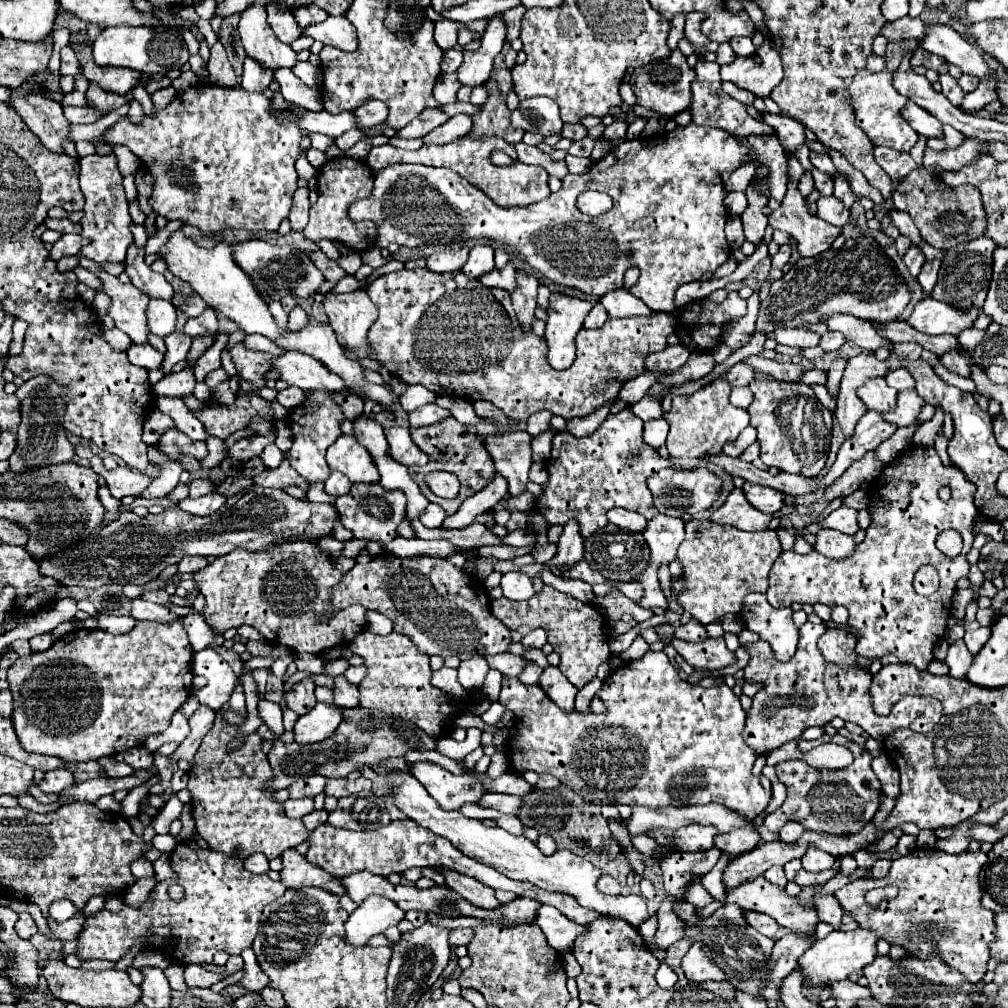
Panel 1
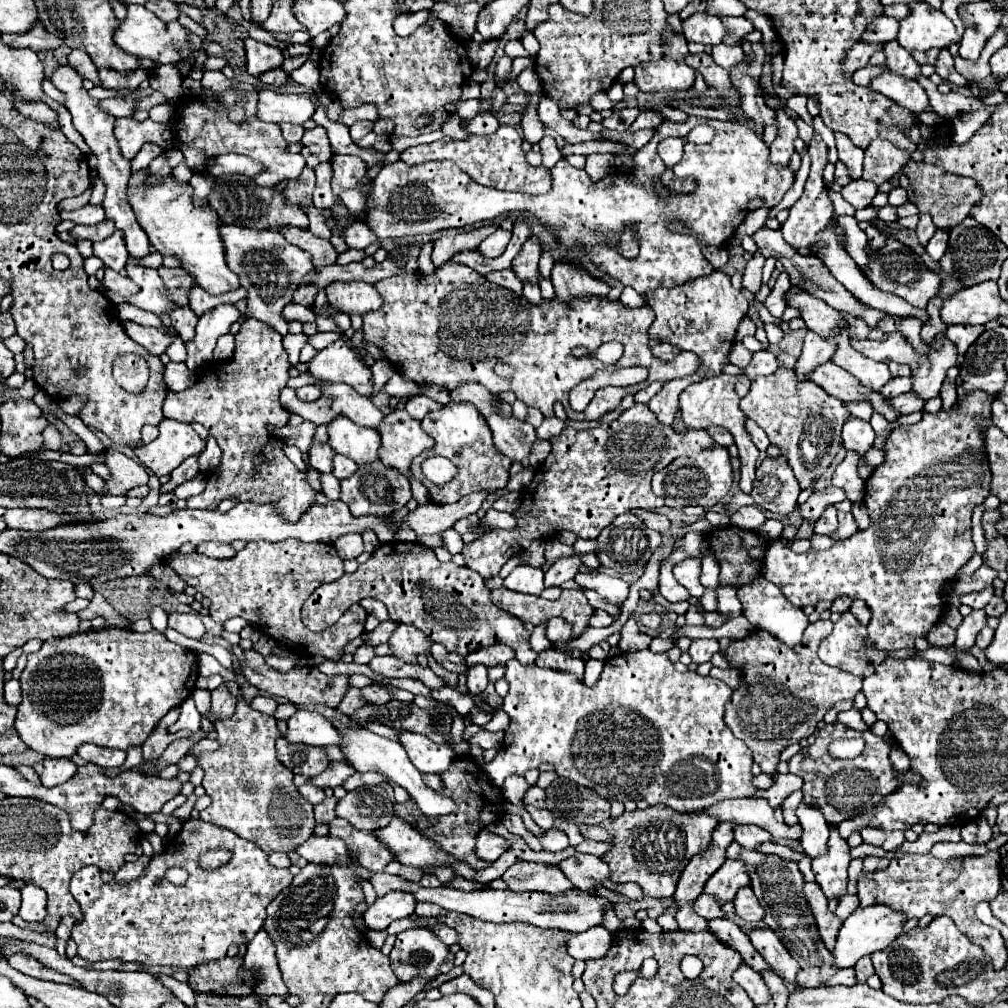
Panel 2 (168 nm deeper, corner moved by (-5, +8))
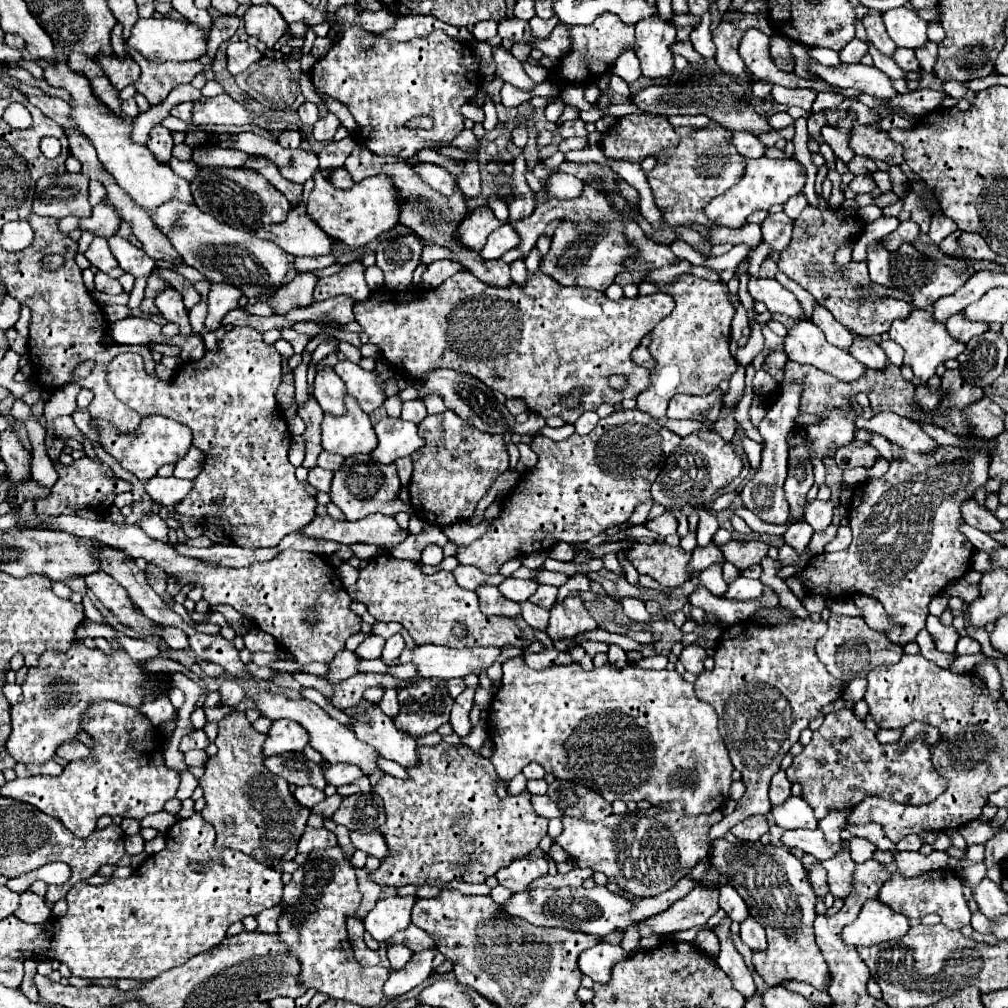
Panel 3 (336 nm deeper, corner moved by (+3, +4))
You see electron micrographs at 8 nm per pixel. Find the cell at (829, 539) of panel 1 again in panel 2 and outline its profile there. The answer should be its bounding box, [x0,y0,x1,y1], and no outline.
[813,505,837,535]

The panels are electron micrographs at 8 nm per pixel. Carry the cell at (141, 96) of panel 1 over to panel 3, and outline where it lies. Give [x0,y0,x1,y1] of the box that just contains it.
[147,125,173,163]

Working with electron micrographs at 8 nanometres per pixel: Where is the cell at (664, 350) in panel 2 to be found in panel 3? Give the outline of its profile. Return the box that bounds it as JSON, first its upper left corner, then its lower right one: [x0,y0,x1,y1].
[631,347,655,369]

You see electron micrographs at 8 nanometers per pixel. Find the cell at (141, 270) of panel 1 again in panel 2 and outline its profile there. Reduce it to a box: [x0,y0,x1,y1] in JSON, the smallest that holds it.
[51,65,149,257]

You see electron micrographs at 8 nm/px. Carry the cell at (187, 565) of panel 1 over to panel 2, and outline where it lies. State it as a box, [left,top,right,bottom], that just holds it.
[197,541,237,559]

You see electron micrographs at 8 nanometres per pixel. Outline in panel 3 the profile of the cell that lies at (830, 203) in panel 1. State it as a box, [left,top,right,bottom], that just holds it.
[849,177,875,195]

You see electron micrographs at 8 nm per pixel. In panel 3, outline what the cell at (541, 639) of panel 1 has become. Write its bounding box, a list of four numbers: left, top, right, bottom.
[545,593,597,641]

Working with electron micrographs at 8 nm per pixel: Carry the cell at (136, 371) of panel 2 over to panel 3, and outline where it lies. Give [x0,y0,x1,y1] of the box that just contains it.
[107,325,317,547]

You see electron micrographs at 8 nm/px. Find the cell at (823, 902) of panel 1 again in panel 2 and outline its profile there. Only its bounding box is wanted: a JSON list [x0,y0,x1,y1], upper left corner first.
[813,825,851,897]

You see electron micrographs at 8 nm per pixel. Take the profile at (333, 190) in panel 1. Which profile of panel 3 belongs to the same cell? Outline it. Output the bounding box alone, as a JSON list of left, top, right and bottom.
[329,167,355,187]

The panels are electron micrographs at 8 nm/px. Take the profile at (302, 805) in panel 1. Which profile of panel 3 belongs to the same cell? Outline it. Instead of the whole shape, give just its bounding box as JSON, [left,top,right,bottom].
[295,785,325,809]

